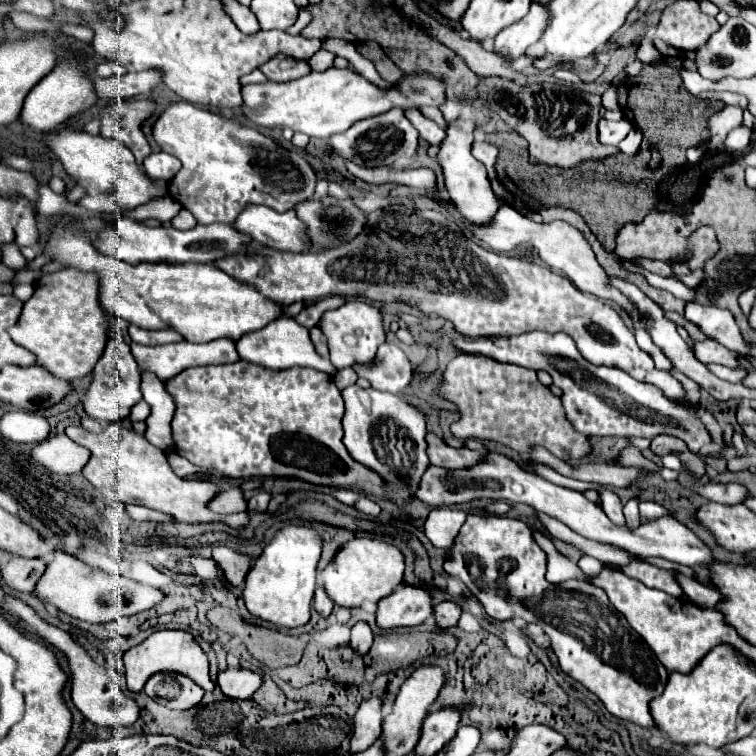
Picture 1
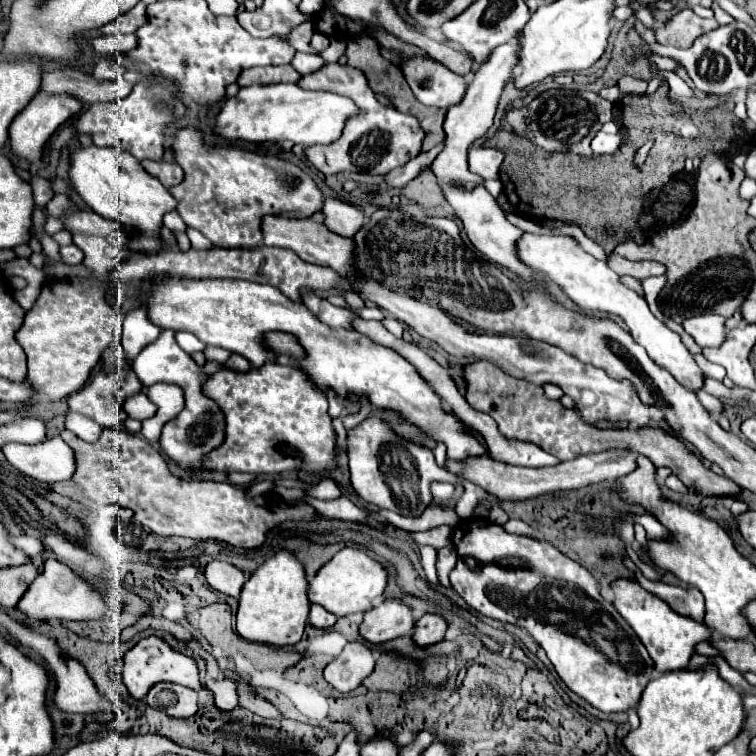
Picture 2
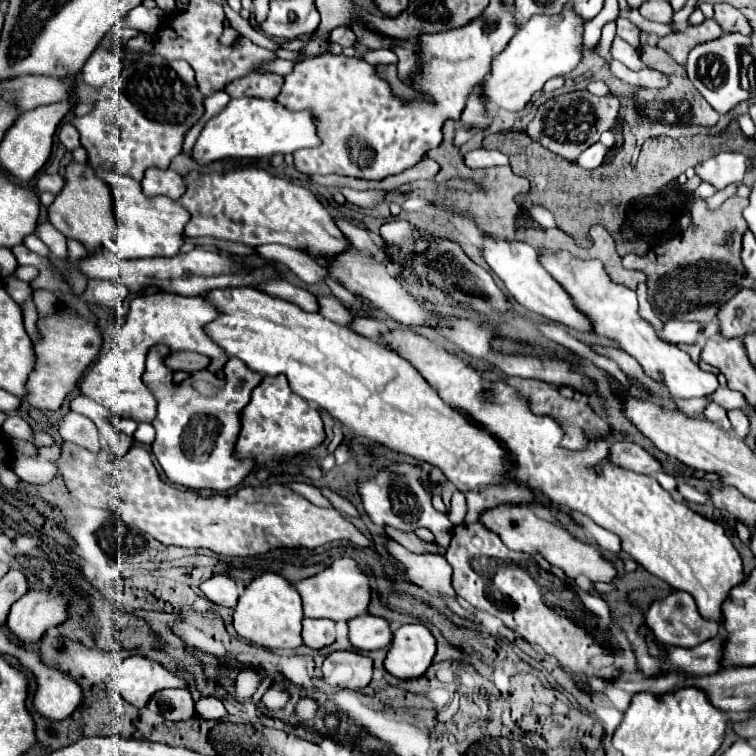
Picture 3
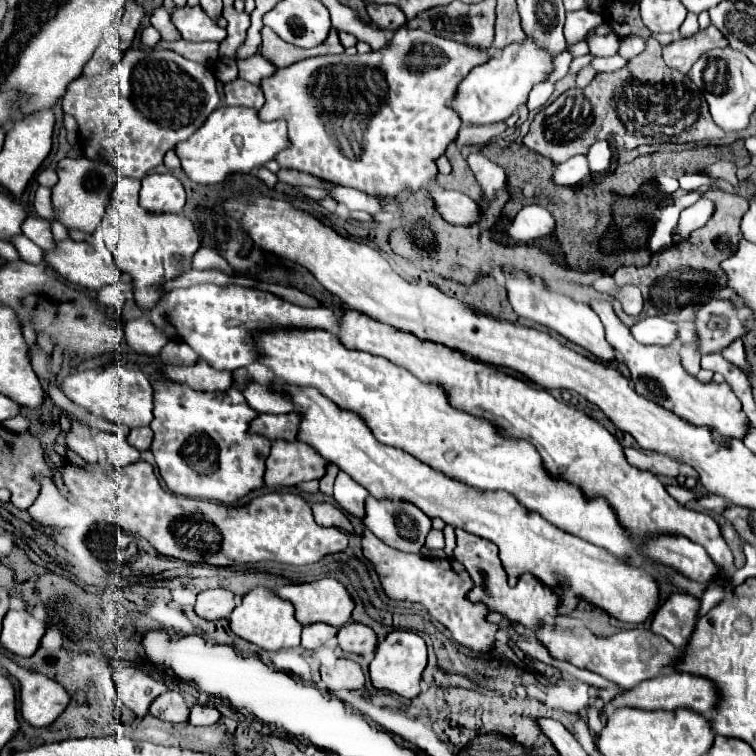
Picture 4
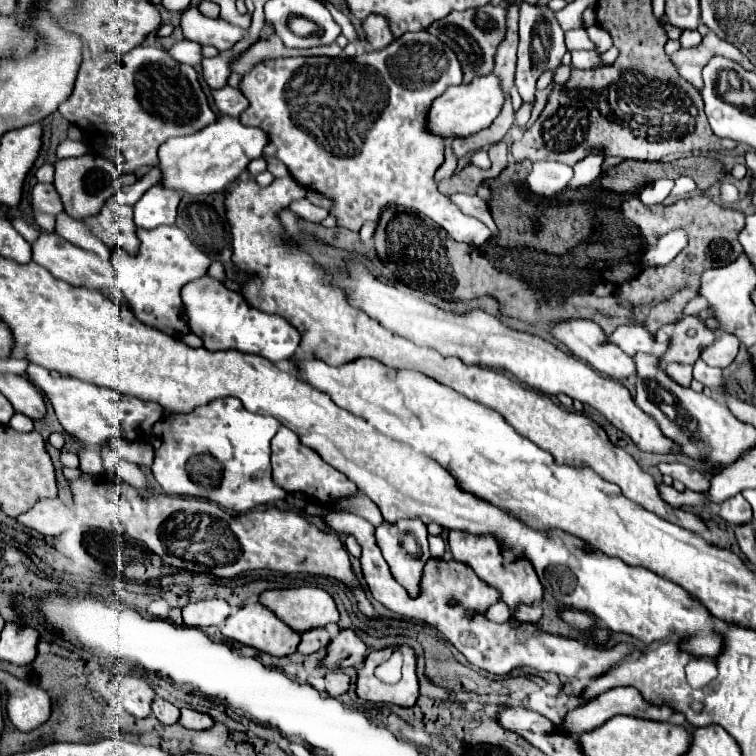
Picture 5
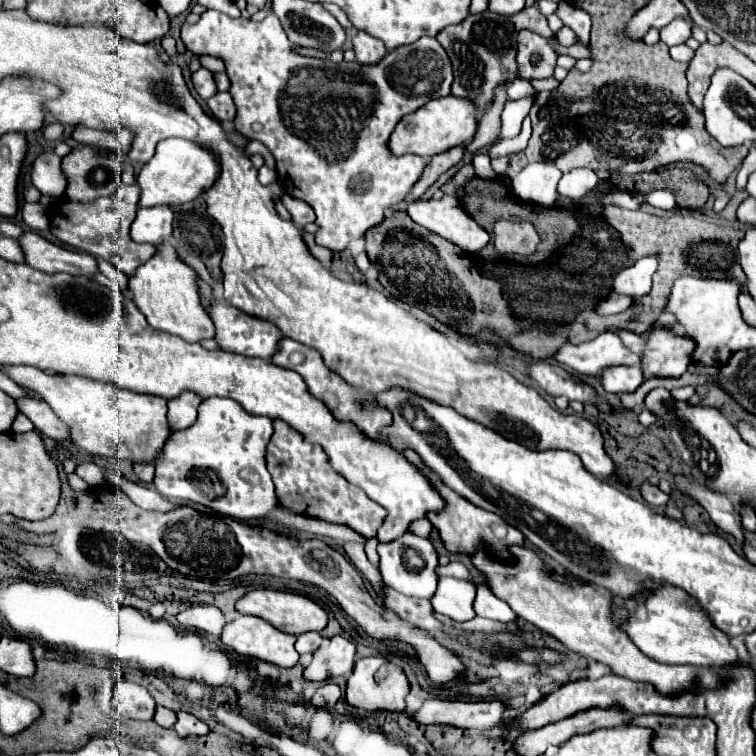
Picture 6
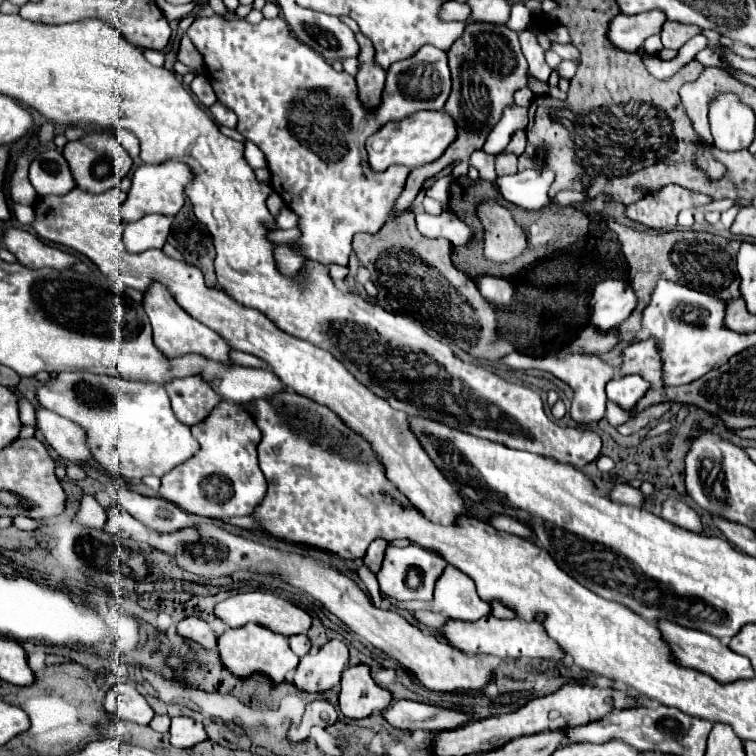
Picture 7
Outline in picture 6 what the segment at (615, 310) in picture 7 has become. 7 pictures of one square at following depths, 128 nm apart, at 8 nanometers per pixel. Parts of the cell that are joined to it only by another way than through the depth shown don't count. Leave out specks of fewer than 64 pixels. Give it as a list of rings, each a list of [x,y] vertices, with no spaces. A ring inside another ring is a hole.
[[[658,256],[640,258],[630,268],[624,268],[614,276],[612,290],[618,294],[628,294],[632,298],[648,294],[652,286],[652,274],[656,272],[656,268],[658,268]]]

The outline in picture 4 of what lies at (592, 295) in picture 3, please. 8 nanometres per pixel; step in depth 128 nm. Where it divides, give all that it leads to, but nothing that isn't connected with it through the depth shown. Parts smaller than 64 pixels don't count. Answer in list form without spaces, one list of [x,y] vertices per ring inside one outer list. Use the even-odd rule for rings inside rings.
[[[594,298],[590,302],[590,306],[600,316],[602,324],[606,328],[608,342],[612,344],[616,354],[622,358],[622,362],[630,368],[632,382],[634,382],[634,388],[636,388],[638,394],[642,394],[646,398],[652,398],[654,402],[658,402],[660,406],[664,406],[664,408],[672,410],[674,414],[682,416],[690,424],[696,424],[696,426],[706,426],[708,424],[708,426],[712,426],[716,440],[728,438],[728,436],[734,436],[734,438],[742,440],[742,436],[746,434],[748,418],[742,412],[740,400],[734,396],[734,392],[728,388],[726,382],[710,380],[708,386],[702,384],[696,376],[690,376],[688,372],[684,372],[684,366],[680,364],[680,354],[672,346],[644,346],[644,344],[638,344],[634,340],[630,328],[624,326],[620,322],[620,318],[616,316],[610,300]]]

